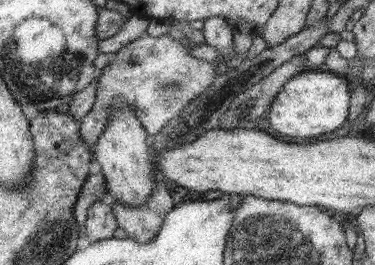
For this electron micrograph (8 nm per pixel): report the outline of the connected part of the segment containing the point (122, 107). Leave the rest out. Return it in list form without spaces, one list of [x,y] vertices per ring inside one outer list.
[[[117,97],[113,101],[110,116],[106,121],[105,131],[97,139],[93,160],[101,167],[101,174],[106,182],[108,200],[121,203],[126,207],[145,205],[154,187],[154,169],[150,163],[150,151],[146,147],[146,131],[127,105]]]

